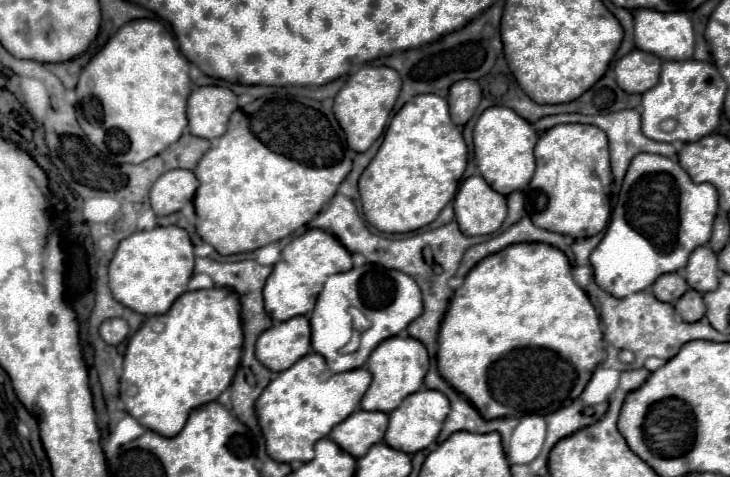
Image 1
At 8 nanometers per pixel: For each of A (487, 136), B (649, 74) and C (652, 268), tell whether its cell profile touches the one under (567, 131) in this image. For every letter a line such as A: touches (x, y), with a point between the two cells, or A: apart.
A: touches (534, 161)
B: apart
C: touches (609, 220)

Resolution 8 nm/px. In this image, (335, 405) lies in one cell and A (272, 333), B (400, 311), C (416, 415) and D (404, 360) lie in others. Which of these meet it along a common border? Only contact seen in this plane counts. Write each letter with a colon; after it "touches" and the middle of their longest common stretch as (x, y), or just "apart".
A: touches (293, 364)
B: touches (328, 367)
C: apart
D: touches (368, 387)

